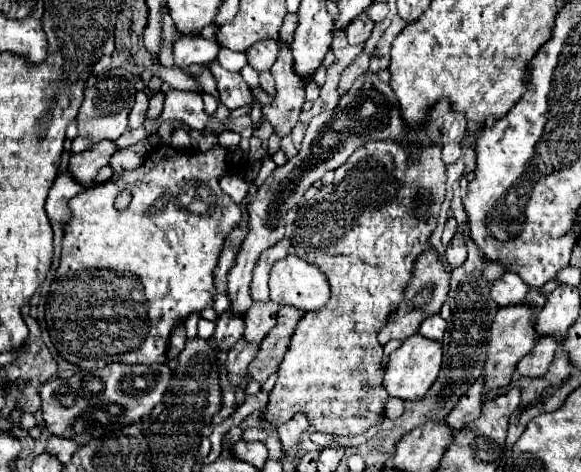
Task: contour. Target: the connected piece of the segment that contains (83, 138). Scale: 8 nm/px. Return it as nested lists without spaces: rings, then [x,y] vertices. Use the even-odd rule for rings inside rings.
[[[130,73],[122,75],[110,75],[104,79],[98,79],[92,87],[84,89],[84,101],[78,109],[78,137],[72,141],[72,153],[80,153],[88,149],[92,143],[104,141],[104,139],[118,139],[126,127],[128,127],[128,113],[132,107],[132,99],[136,93],[136,77]]]

